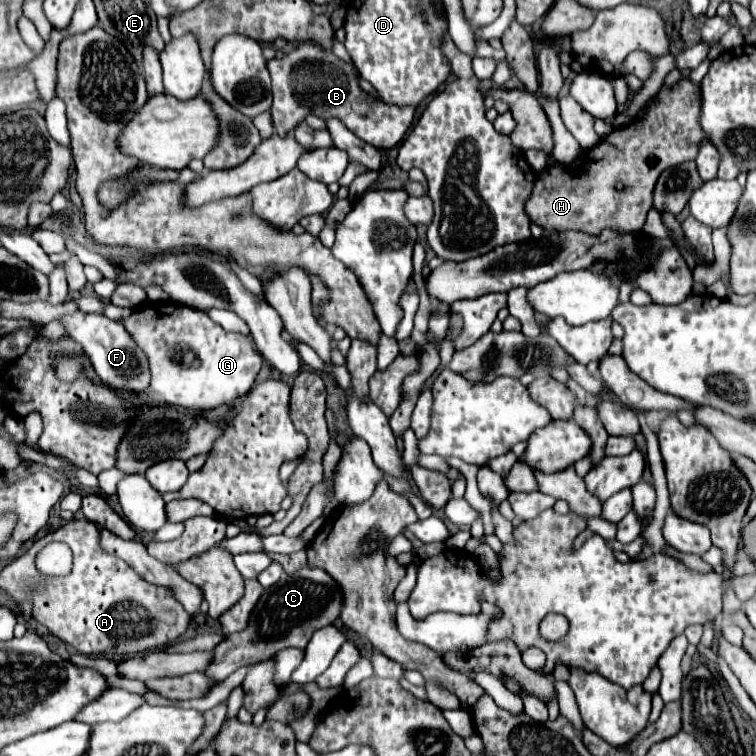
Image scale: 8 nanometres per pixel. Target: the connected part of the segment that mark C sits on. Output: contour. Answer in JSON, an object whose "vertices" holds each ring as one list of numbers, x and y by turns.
{"vertices":[[301,568,293,576,283,574,277,584,267,588,259,598,249,626,237,634,227,636,213,648,213,664,205,668,205,676,221,682,241,666,249,666,257,660,271,658,285,648,305,648,311,634,327,624,333,624,343,608,341,586,321,568]]}

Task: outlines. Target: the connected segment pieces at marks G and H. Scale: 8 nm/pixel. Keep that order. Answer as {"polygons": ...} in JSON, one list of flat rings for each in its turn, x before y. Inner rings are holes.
{"polygons":[[[145,304,137,308,123,326,133,336,133,340,143,348,151,366,151,390,167,404,193,410,213,410,223,404,233,404,239,396,245,396,261,370,263,356,257,352,253,338,237,332,225,332,215,324,207,312,193,310,183,304]],[[681,80,673,88,663,86,657,94,657,102,651,106,645,120,633,120,625,128,613,130,609,136,601,140,601,144,589,152,583,152,583,156,591,158,577,158,571,164,553,164,545,168,535,182,533,194,525,204,525,212,529,214,531,222,545,228,545,230,579,230,591,236,599,236,605,228,617,228,617,232,641,232,645,224,645,216,651,208,653,200,653,188,659,178,659,174,665,168,677,166,687,160,697,158,697,144,701,140,709,140,705,136,705,130,699,124,701,118,701,88,695,86,691,80],[623,182,627,184,627,192,617,192,615,184]]]}

